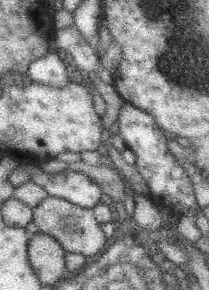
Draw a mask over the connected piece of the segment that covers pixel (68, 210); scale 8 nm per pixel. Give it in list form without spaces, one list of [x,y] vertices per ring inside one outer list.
[[[48,196],[38,207],[33,208],[33,214],[33,222],[37,225],[38,232],[53,236],[67,252],[81,253],[93,260],[106,249],[108,239],[91,209],[78,207],[65,199]]]

